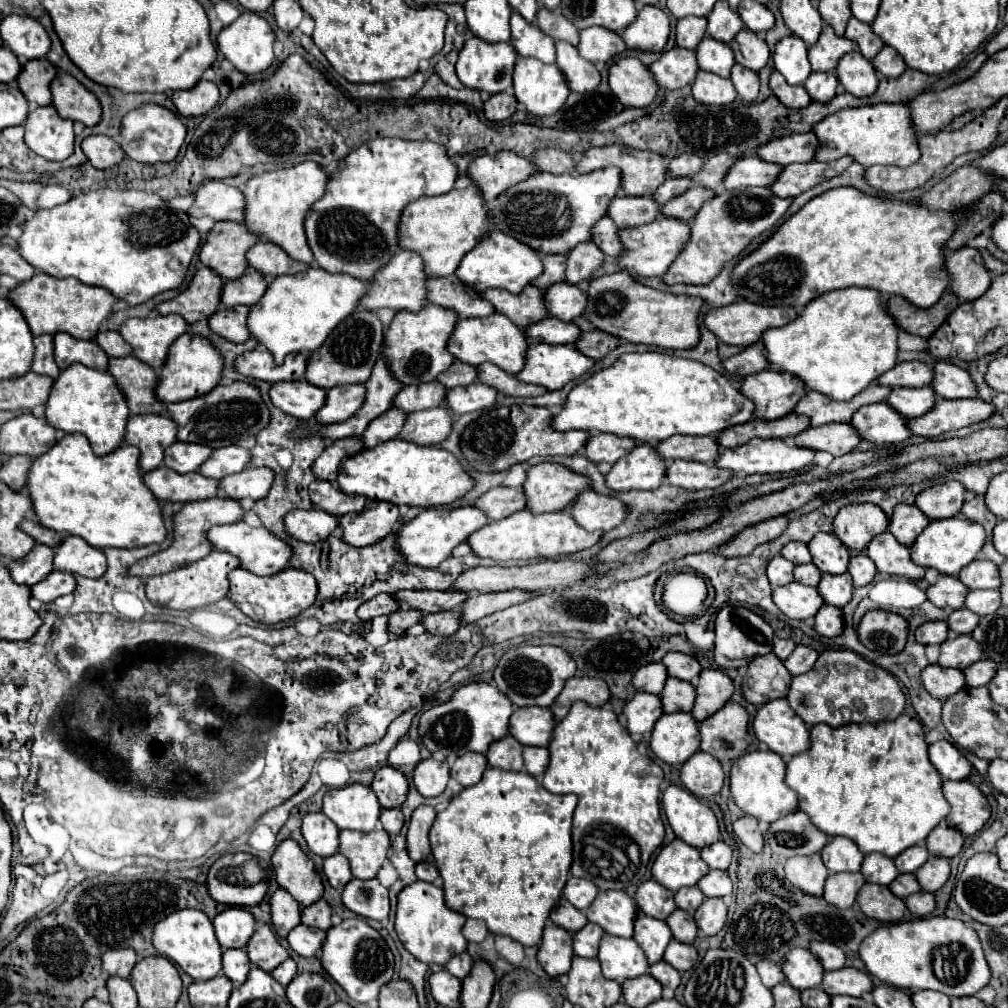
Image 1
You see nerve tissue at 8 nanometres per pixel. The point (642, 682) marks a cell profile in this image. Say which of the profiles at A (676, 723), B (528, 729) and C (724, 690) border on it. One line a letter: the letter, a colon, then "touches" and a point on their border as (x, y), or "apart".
A: apart
B: apart
C: apart

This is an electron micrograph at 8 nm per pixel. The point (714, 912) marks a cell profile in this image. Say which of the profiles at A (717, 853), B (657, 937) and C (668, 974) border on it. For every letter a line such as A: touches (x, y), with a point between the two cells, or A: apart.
A: apart
B: apart
C: apart

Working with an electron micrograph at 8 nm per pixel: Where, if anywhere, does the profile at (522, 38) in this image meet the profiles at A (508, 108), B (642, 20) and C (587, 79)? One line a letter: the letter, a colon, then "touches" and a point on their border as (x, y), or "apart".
A: apart
B: apart
C: touches (555, 52)

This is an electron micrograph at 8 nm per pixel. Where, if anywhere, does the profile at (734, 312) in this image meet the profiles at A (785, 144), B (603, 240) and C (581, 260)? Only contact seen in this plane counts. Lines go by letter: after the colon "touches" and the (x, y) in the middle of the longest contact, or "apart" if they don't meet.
A: apart
B: apart
C: apart

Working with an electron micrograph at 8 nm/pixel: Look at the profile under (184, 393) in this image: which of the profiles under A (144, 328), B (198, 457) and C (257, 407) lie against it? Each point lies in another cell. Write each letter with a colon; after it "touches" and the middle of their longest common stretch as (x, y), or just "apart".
A: touches (168, 348)
B: apart
C: touches (193, 397)

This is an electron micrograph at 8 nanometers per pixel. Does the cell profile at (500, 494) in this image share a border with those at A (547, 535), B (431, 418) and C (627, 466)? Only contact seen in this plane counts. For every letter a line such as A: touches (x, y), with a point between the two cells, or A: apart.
A: touches (506, 517)
B: apart
C: apart

